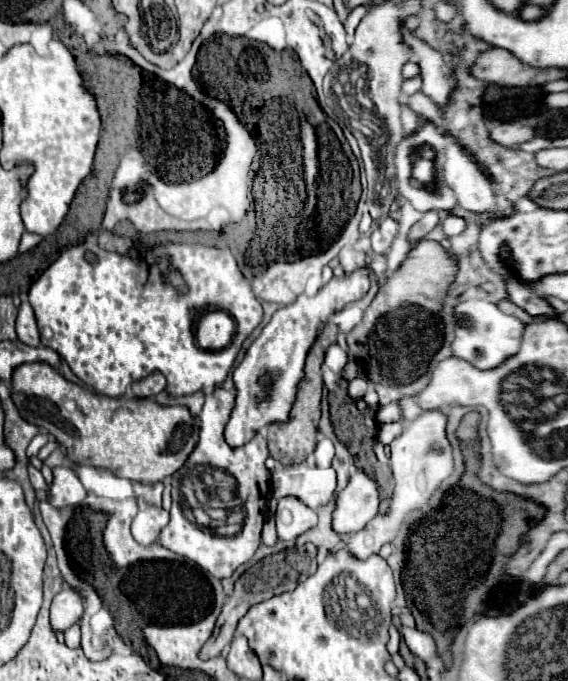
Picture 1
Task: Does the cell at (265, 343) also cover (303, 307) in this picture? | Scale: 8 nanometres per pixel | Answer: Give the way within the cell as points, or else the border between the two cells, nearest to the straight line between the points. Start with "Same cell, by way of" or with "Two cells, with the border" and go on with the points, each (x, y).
Same cell, by way of (269, 331)

